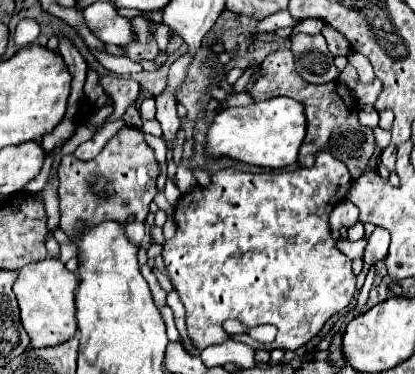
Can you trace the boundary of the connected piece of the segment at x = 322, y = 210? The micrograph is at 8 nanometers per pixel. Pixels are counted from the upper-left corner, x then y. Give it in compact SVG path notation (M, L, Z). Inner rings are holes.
M318 152L312 168L258 174L224 168L212 174L208 186L196 184L190 192L180 196L174 208L176 234L164 244L162 258L174 290L186 306L188 338L198 350L236 338L236 342L244 342L254 350L282 348L294 352L308 344L332 314L342 312L350 304L356 292L356 276L352 274L350 258L336 248L328 224L334 206L346 200L348 188L352 188L348 168L332 154ZM224 320L240 320L248 328L274 324L278 336L270 344L260 344L248 334L232 336L222 328Z

